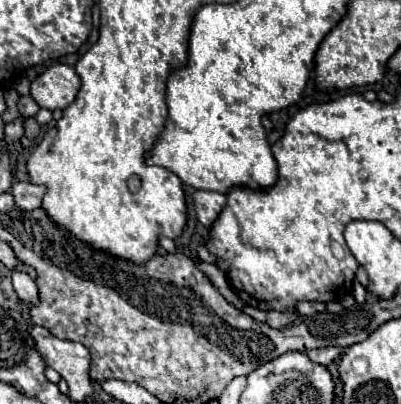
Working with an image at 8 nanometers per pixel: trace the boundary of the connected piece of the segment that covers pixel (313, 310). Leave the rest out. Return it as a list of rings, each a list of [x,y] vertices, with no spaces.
[[[303,300],[303,302],[297,302],[295,310],[297,310],[301,316],[313,316],[313,314],[317,314],[317,312],[325,312],[325,304],[323,304],[323,302]]]

